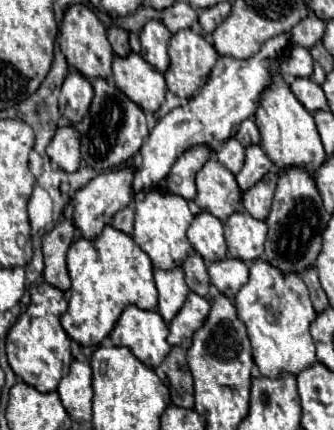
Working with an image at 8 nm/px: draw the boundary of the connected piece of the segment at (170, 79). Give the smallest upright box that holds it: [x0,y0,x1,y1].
[165,28,217,98]

